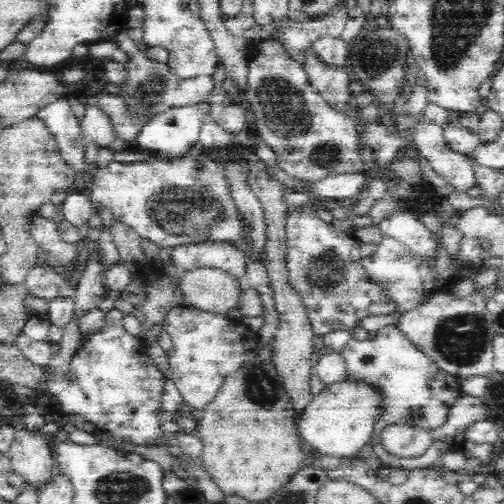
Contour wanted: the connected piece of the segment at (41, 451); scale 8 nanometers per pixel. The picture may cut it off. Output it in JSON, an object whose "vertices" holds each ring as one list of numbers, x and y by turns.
{"vertices":[[19,425,7,455,11,471,20,474,25,485,41,490,53,475,53,452,43,430,28,431]]}

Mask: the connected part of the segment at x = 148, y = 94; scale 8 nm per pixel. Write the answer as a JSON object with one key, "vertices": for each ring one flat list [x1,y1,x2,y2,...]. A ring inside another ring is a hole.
{"vertices":[[128,27,120,30,113,40,119,44,119,48,122,51,133,59,129,63,127,78,119,84,120,90,117,93,127,104,128,110,137,112,137,114,143,114,145,122,148,123,157,114,166,112,166,110,188,107,210,98,214,90,214,82,211,76,202,75,187,79,176,77,166,64,148,60,146,54,143,53,144,48,128,37,127,30]]}

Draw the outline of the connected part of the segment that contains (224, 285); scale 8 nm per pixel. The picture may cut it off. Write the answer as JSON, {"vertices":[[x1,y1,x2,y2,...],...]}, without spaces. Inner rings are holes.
{"vertices":[[217,267,202,268,180,275,184,305,200,311,227,314,238,307,241,286,237,278]]}

